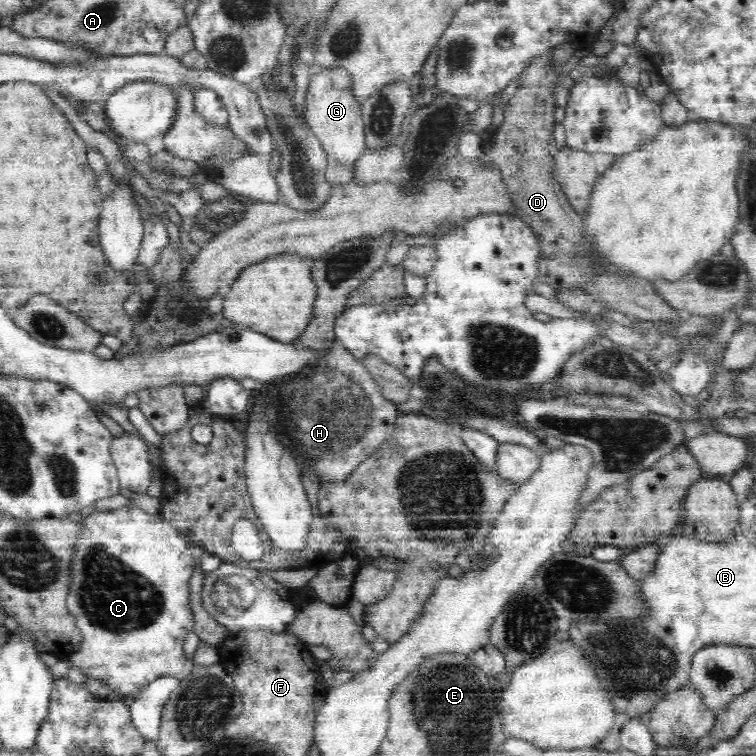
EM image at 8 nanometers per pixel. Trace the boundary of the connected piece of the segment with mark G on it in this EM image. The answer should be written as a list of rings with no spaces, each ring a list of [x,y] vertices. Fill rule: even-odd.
[[[328,68],[310,76],[306,100],[305,121],[308,123],[314,136],[320,141],[323,149],[327,151],[329,158],[335,158],[340,164],[352,164],[356,162],[367,149],[365,145],[364,123],[361,113],[361,105],[355,98],[352,89],[351,75],[345,68]]]

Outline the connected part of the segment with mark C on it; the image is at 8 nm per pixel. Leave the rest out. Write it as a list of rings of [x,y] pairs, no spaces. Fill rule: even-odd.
[[[129,505],[113,511],[94,510],[86,518],[82,518],[83,526],[79,541],[76,542],[74,556],[72,556],[72,570],[76,570],[76,578],[72,578],[72,590],[68,591],[67,609],[76,618],[79,631],[83,634],[82,644],[75,653],[69,656],[71,668],[78,668],[86,677],[106,682],[110,692],[119,694],[121,697],[138,698],[150,682],[156,681],[163,676],[172,676],[179,680],[186,679],[194,669],[193,661],[184,657],[184,640],[188,632],[194,630],[194,613],[189,601],[190,578],[197,572],[196,562],[190,552],[190,541],[180,533],[172,523],[160,515],[150,515],[139,507]]]

